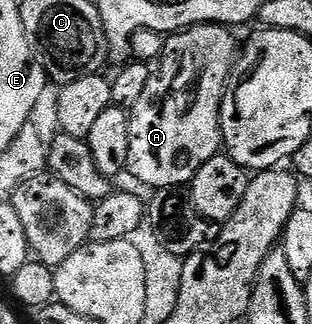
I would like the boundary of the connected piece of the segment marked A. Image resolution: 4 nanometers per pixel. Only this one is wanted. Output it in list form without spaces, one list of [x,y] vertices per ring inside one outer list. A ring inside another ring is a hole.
[[[202,23],[164,40],[159,56],[161,72],[150,78],[143,97],[129,111],[131,149],[127,171],[149,189],[185,187],[193,182],[197,170],[222,150],[221,102],[239,55],[239,43],[237,47],[229,31],[225,25]]]

